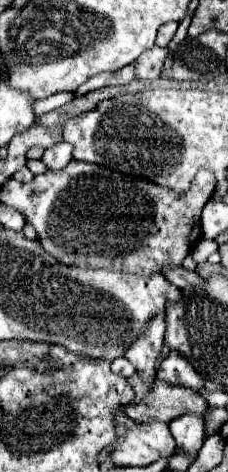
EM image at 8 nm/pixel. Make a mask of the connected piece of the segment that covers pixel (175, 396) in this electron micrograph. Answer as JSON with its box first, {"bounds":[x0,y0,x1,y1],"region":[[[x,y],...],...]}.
{"bounds":[125,378,207,422],"region":[[[155,378],[153,386],[149,392],[145,392],[143,400],[133,406],[125,406],[125,414],[131,420],[147,422],[149,418],[161,420],[161,422],[171,422],[173,418],[181,414],[205,414],[207,412],[207,402],[199,392],[185,390],[183,386],[169,386],[167,382],[161,382]]]}

